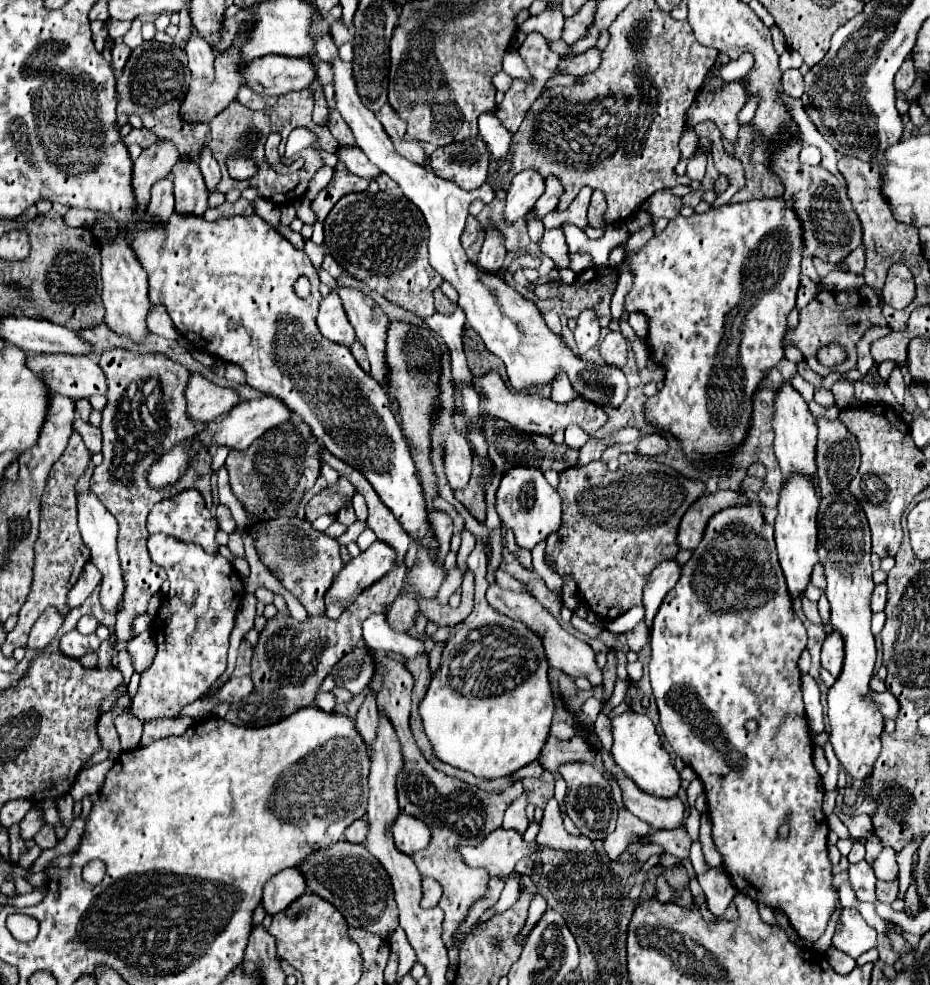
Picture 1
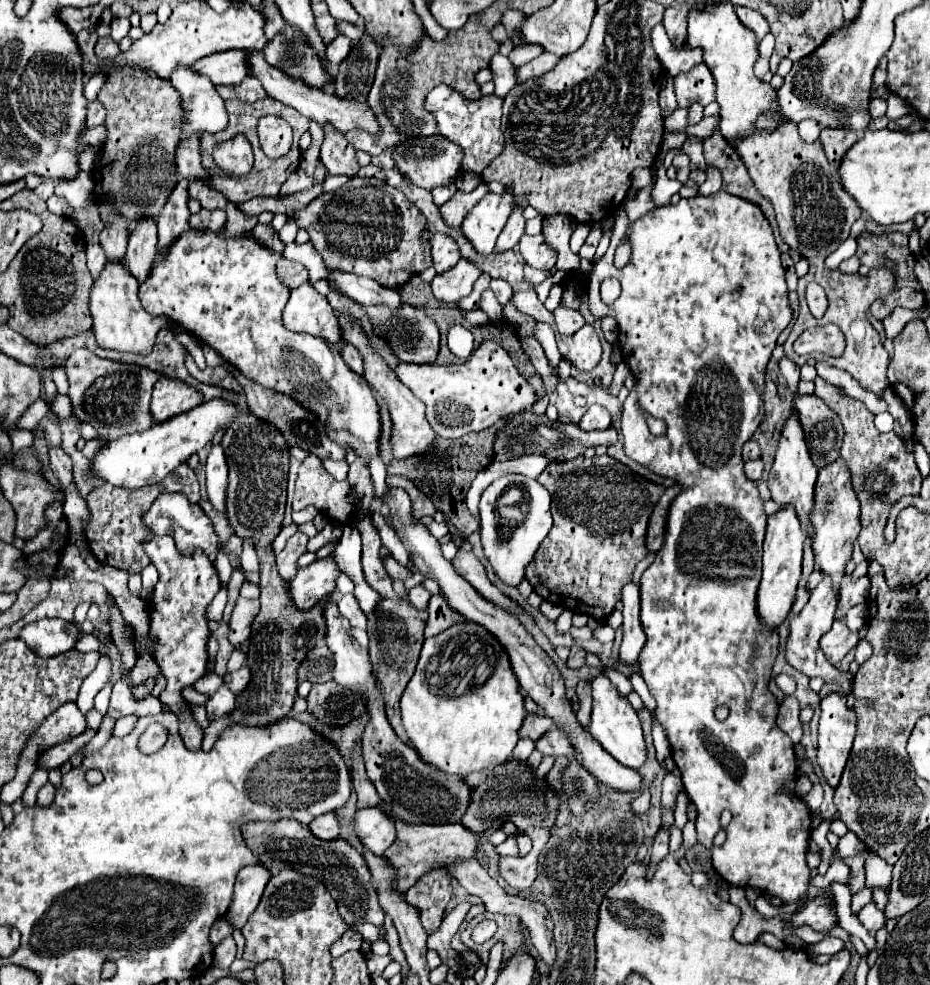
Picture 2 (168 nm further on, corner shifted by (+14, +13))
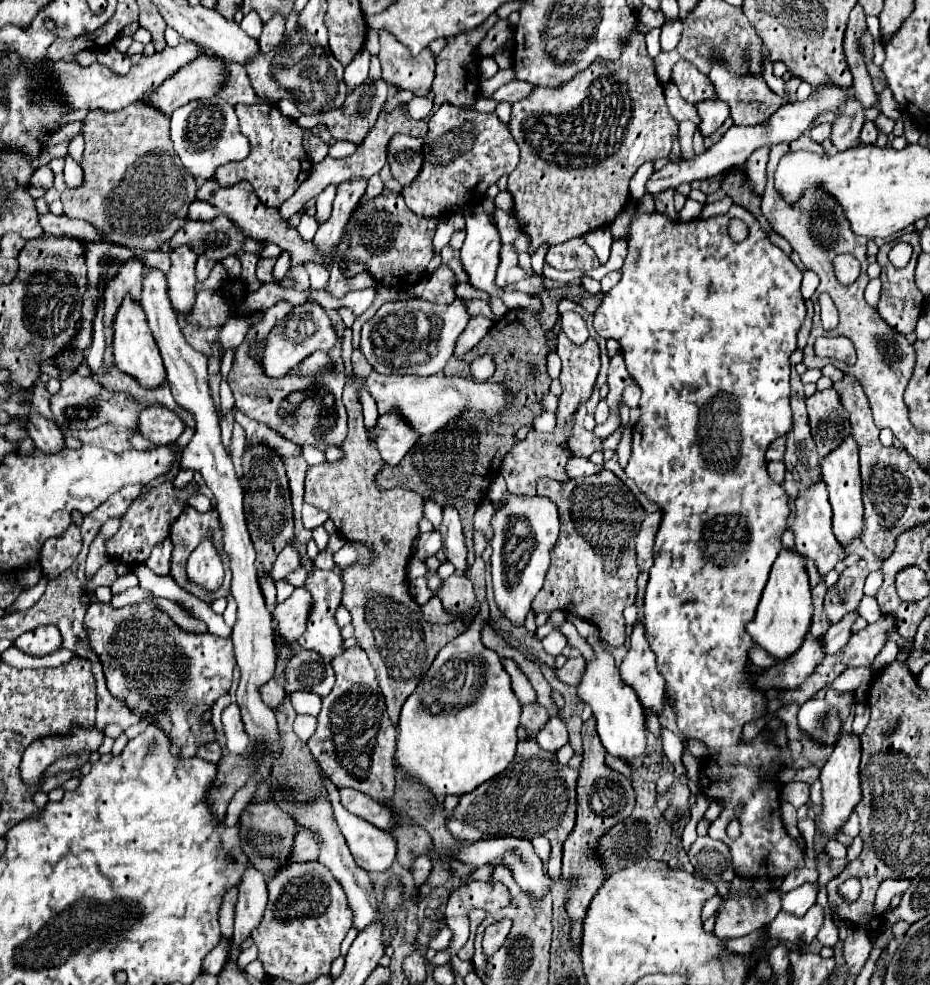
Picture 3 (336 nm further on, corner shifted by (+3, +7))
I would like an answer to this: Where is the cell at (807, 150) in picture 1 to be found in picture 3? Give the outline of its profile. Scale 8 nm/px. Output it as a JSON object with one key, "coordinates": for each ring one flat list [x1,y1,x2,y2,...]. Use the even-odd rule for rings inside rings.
{"coordinates":[[831,123,815,125,815,127,811,127,811,131,809,131,809,137,811,137,813,141,817,141,817,143,823,143,825,139,829,139,829,135,831,135]]}

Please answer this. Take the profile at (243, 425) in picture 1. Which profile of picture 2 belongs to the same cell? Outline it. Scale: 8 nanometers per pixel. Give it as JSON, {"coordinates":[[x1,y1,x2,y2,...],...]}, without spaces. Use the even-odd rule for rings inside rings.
{"coordinates":[[222,399,206,401,198,407,194,407,192,411,172,417,170,421,152,425,150,429,146,429,142,433,132,433,132,435,120,437,118,441,108,441,90,459,88,469,96,479,102,479,116,487,138,489,144,485,158,483,168,473,172,473,180,463,184,463,190,455,194,455,208,441,212,441,218,427,228,427,234,421,236,413,238,413,238,409,234,407,234,403,228,403]]}

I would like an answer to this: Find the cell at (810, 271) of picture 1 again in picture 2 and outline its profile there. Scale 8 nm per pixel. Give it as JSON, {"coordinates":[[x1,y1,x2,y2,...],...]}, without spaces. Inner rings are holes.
{"coordinates":[[718,131,712,137,704,139,704,159,706,159,706,165,716,167,722,173,722,189,726,193,752,201,754,205,758,205,762,209,764,217,768,219,768,223,772,227,778,249,781,253,787,252,789,247,780,236,774,211,772,211,772,203,756,191,756,187,746,171,746,165,738,157,736,149,730,147]]}

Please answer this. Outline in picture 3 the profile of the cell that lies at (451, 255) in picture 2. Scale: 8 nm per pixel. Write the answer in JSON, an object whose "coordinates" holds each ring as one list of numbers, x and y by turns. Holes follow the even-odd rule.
{"coordinates":[[443,261,431,275,431,279,423,279,417,282,411,293,419,299,427,299,433,303,451,303,455,299,455,285,457,277,453,269]]}

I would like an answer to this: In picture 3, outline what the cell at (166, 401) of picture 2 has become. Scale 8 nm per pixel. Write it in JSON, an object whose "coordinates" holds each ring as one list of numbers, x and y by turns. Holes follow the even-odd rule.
{"coordinates":[[149,405,147,409,141,411,139,433,155,445,177,441,183,429,185,429,185,421,175,411,163,405]]}

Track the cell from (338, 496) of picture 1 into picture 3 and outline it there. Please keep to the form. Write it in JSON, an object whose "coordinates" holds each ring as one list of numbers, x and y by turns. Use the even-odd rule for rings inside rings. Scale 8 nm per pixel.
{"coordinates":[[356,376,346,381,343,403,349,415,349,433,340,447,345,457,341,463,311,465,307,469,305,501,317,509,327,511,337,531,347,541,365,543,377,553,377,559,369,567,345,567,343,605,351,611,355,637,361,649,367,651,369,661,377,671,379,687,387,701,389,719,397,727,405,699,415,691,423,675,429,671,439,649,443,649,467,627,463,623,437,625,425,621,419,605,409,595,407,561,411,557,411,545,419,535,419,521,423,519,425,501,421,495,409,489,377,489,375,473,381,469,383,461,367,443,367,431,359,403,359,391,363,388,364,385],[383,539,389,539,389,543,383,545]]}

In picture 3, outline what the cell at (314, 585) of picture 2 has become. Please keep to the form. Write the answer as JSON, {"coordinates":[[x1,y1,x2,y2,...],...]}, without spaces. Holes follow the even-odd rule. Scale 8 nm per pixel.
{"coordinates":[[305,587,295,589,289,599,285,599,275,607,273,619,277,621,277,631,285,641,295,643,305,633,311,607,313,597]]}

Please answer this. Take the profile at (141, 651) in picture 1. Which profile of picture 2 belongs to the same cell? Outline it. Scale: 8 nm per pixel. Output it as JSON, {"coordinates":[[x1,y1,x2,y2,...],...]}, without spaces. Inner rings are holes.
{"coordinates":[[80,635,80,639,74,643,74,649,78,651,98,651,98,639,92,635]]}

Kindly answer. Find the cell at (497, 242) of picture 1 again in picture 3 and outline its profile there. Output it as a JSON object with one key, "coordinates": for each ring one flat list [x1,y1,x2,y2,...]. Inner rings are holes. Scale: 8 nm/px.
{"coordinates":[[461,297,453,303,429,303,425,299,383,303,373,319,363,325,361,345,365,359,383,375,435,375,455,351,455,341,469,323,467,305]]}

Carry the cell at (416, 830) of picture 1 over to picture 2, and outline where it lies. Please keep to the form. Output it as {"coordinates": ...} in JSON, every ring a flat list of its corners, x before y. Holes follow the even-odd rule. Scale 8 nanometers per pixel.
{"coordinates":[[360,809,354,813,352,819,354,835,360,839,360,843,370,849,374,855,382,855,392,843,394,843,394,821,386,817,382,809]]}

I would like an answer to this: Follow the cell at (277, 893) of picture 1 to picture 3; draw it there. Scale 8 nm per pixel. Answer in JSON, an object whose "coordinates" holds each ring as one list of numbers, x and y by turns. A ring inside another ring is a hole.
{"coordinates":[[253,869,245,873,239,887,239,899,235,905,235,931,233,943,241,945,253,929,259,927,263,919,263,911,267,907,267,879,261,871]]}

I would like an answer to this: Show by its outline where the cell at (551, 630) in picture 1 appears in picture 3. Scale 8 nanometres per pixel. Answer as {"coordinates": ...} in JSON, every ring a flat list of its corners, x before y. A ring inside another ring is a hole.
{"coordinates":[[445,507,443,509,443,523,441,523,441,535,443,535,443,545,441,549,447,553,449,561,455,565,455,569,461,575,469,575,469,565,467,565,467,547,465,547,465,535,461,527,461,519,457,509]]}

